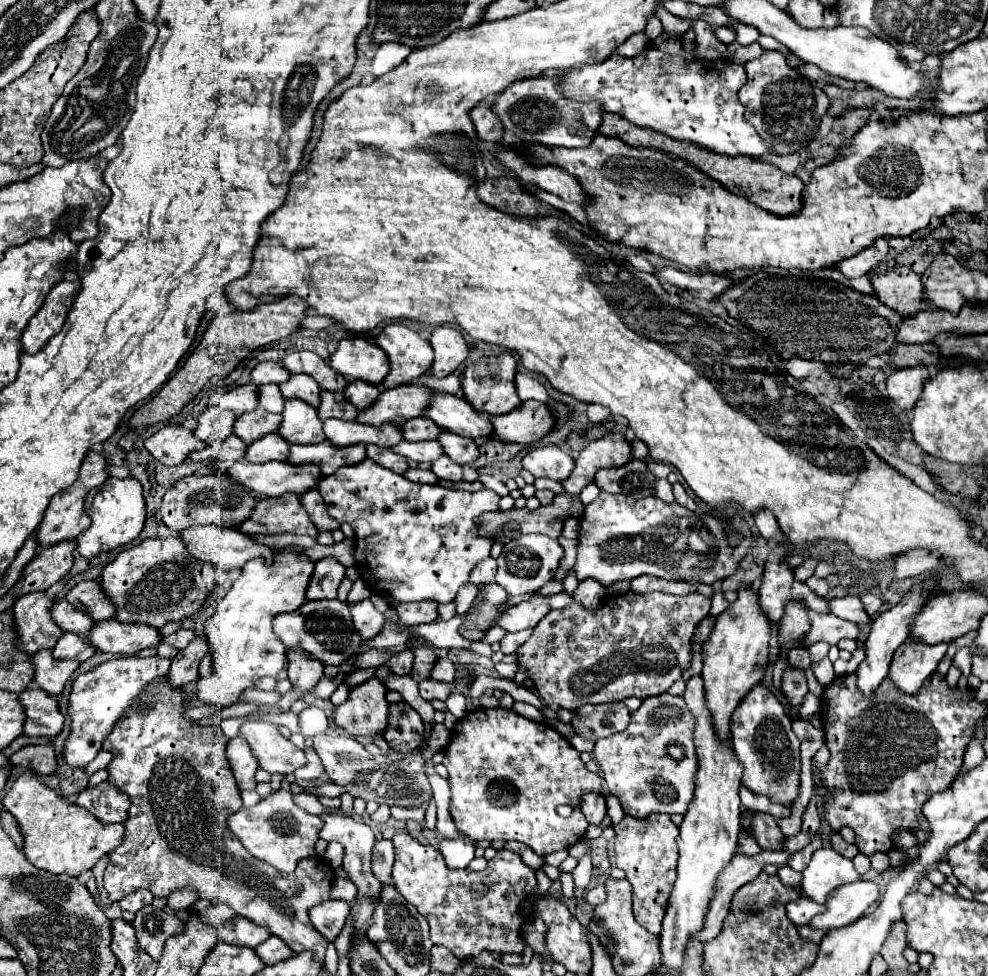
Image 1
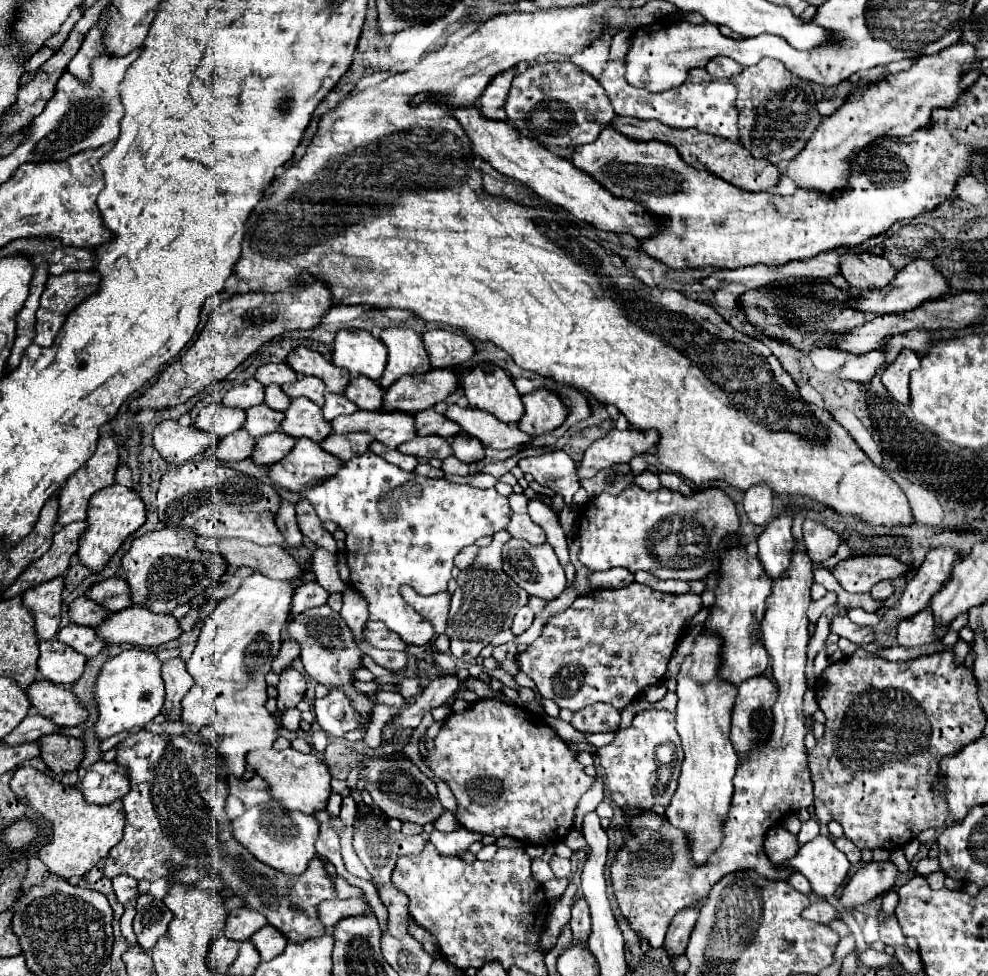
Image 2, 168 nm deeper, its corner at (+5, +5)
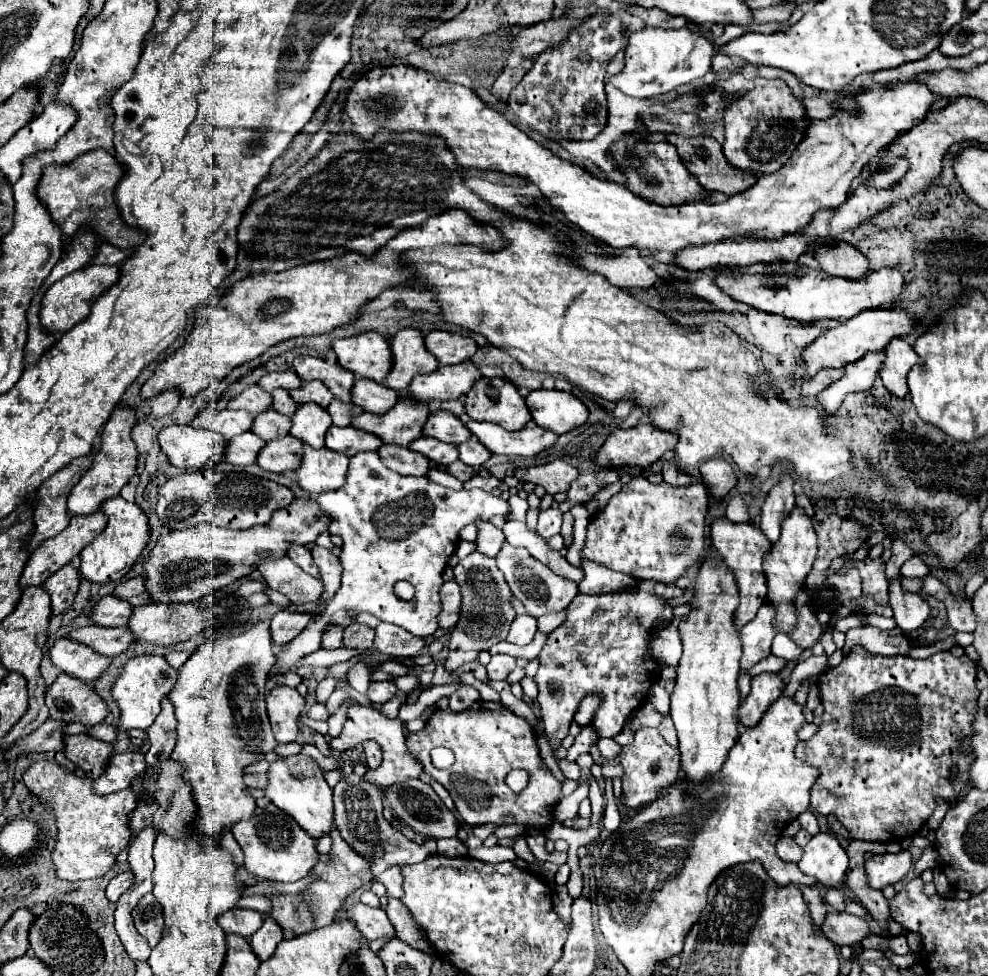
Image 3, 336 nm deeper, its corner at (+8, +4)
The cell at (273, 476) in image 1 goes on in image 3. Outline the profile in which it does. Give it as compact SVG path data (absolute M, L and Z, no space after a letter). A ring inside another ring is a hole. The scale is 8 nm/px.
M304 447L300 467L294 469L296 483L310 495L342 487L348 471L348 457L330 449Z

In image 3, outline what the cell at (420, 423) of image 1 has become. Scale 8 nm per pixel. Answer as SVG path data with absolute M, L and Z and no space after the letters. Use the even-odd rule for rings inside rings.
M442 409L432 411L428 415L428 421L424 425L424 435L440 439L444 443L452 443L452 445L458 445L470 439L470 431L462 425L462 421L450 411L442 411Z

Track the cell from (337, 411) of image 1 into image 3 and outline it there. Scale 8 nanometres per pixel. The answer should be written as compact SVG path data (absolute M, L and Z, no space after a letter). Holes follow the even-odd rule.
M332 399L326 411L330 413L334 425L338 425L338 427L350 425L350 419L352 419L354 415L360 415L360 413L362 413L362 409L360 409L358 405L354 405L354 403L344 403L344 401L340 401L340 399Z

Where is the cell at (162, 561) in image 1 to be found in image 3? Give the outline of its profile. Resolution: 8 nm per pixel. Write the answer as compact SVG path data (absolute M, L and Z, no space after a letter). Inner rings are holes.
M294 499L290 507L276 511L270 523L246 531L220 529L208 523L182 531L170 531L168 535L158 537L154 549L142 563L146 593L154 603L192 603L214 589L222 589L236 579L250 575L256 569L254 563L258 563L258 555L262 551L268 549L274 555L286 555L286 547L290 543L314 543L326 529L328 519L322 511L318 511L318 503L314 503L314 499Z

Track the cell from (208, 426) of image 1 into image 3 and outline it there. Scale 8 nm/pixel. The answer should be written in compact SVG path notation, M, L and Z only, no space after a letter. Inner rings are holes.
M222 409L222 411L220 411L208 425L204 425L204 427L212 429L212 431L218 431L218 433L224 435L226 439L232 439L232 437L236 437L236 435L248 431L250 425L252 425L252 421L254 421L254 417L252 417L250 413L246 413L246 411Z

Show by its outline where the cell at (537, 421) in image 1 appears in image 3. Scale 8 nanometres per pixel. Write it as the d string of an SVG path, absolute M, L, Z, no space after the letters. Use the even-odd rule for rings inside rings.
M530 391L530 395L526 397L526 405L530 409L532 421L538 427L554 431L556 435L568 433L574 427L584 425L588 419L586 405L572 393L564 391Z

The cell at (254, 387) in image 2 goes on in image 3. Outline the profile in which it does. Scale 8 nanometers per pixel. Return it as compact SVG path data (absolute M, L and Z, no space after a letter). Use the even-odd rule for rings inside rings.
M250 385L240 395L228 401L228 409L244 409L252 415L258 415L270 407L270 393L262 391L258 385Z

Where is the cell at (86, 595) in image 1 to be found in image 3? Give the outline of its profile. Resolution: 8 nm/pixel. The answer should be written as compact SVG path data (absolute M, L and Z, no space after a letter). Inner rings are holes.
M134 577L134 579L126 579L126 581L118 583L112 595L126 601L126 603L130 603L132 607L150 603L150 599L146 595L146 589L144 589L144 579L142 577Z

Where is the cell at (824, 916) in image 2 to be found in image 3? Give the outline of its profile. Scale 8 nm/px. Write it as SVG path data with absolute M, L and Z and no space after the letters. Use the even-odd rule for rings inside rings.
M830 911L822 923L822 933L836 943L838 947L842 945L854 945L862 941L868 933L868 925L864 919L854 917L850 913L838 913Z

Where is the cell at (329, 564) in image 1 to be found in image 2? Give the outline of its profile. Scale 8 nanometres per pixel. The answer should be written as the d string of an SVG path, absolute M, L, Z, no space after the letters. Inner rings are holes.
M303 582L301 586L297 586L297 590L293 594L289 618L297 618L297 614L303 614L309 608L323 606L327 602L327 598L329 598L329 594L325 588L319 586L319 582Z

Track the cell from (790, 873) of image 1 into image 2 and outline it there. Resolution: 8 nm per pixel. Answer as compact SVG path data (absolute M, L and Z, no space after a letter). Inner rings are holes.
M795 872L795 874L789 878L789 884L791 884L795 890L799 890L801 894L805 894L805 896L811 894L811 884L809 884L809 880L807 880L803 874L799 874L799 872Z

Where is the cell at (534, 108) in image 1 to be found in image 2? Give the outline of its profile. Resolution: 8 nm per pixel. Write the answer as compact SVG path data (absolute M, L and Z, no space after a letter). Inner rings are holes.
M569 60L533 64L523 74L515 76L513 86L509 90L509 96L507 96L507 102L505 102L505 110L507 110L509 122L521 134L525 134L529 138L539 138L539 142L545 144L545 146L581 146L581 144L589 144L615 118L615 110L609 104L609 96L605 94L603 86L589 72L581 70L579 66L575 66Z

